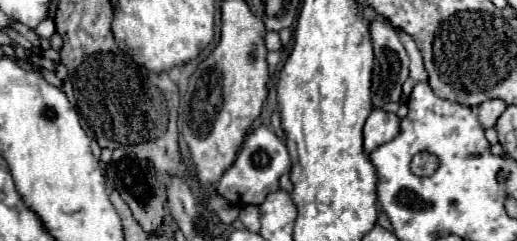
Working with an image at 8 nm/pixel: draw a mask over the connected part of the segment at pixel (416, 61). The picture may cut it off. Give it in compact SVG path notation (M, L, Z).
M393 27L393 31L399 35L399 41L403 43L403 47L407 49L407 55L409 55L409 59L411 59L409 77L407 77L407 81L403 83L403 93L409 95L415 83L427 79L427 71L425 71L425 67L423 67L423 57L421 57L421 53L419 53L415 41L411 39L411 35L407 35L407 33L405 33L403 29L399 29L399 27Z

